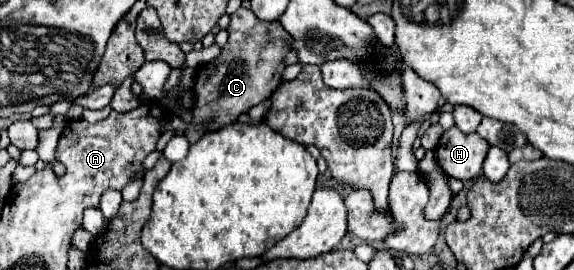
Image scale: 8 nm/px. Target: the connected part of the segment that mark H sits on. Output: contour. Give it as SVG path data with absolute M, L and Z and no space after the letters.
M456 126L446 130L436 146L436 162L448 178L474 180L480 174L490 144L478 134L458 132Z

